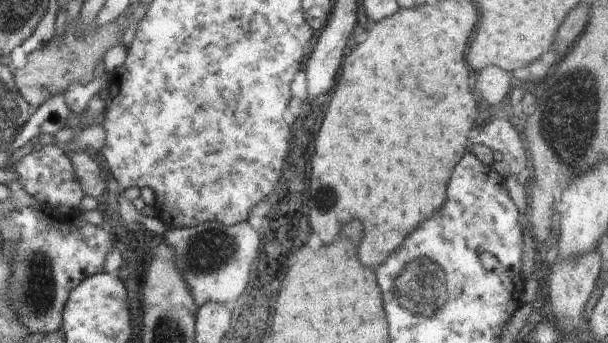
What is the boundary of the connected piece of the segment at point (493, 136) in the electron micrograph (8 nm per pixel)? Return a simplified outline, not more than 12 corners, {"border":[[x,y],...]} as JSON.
{"border":[[496,116],[478,144],[502,153],[494,168],[504,179],[530,166],[519,133]]}

